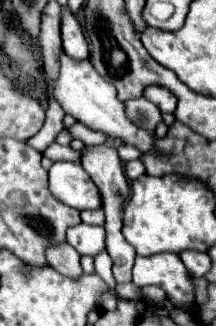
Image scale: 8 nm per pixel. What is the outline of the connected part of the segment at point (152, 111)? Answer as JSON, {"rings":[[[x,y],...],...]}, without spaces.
{"rings":[[[140,97],[140,99],[130,99],[130,101],[126,103],[126,113],[128,113],[128,117],[130,117],[136,125],[140,125],[140,127],[144,127],[144,129],[154,129],[156,123],[162,121],[160,109],[158,109],[152,101],[148,101],[148,99],[144,99],[144,97]]]}

